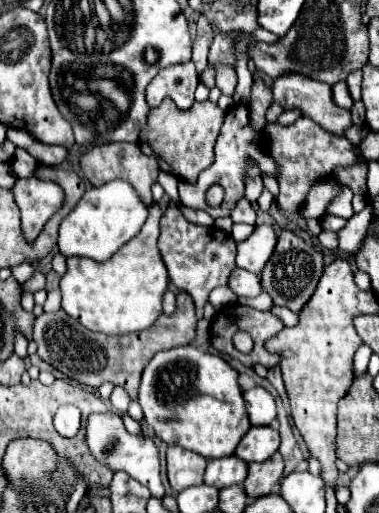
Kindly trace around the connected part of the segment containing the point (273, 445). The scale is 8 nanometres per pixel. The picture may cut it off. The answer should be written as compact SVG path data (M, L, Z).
M268 425L250 427L250 431L242 437L240 445L236 447L236 455L246 463L266 461L278 451L278 447L280 447L280 435L276 429Z

